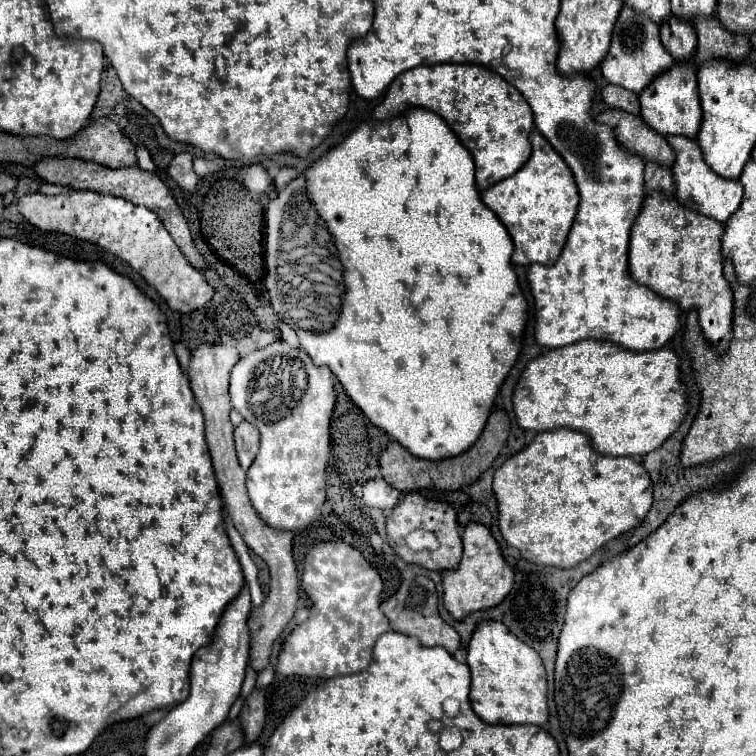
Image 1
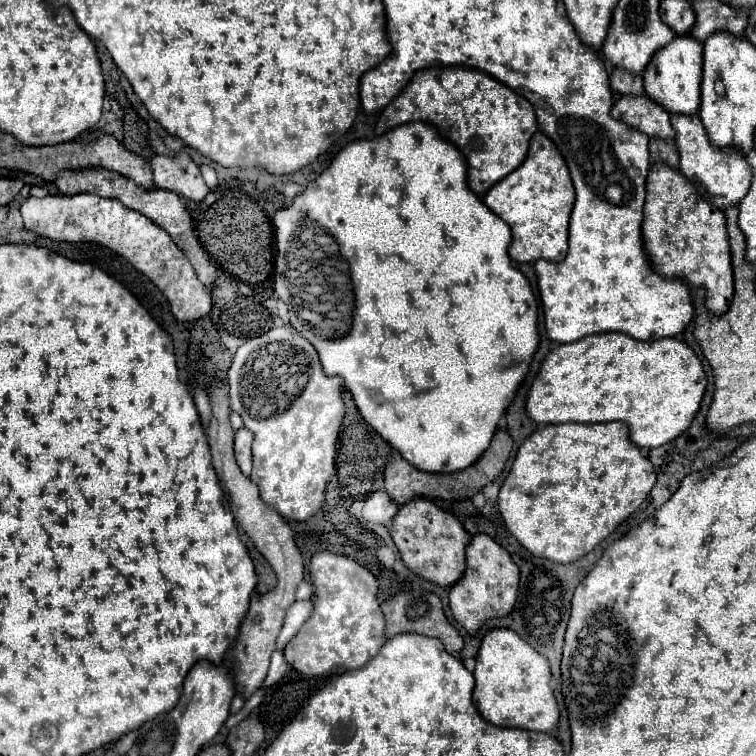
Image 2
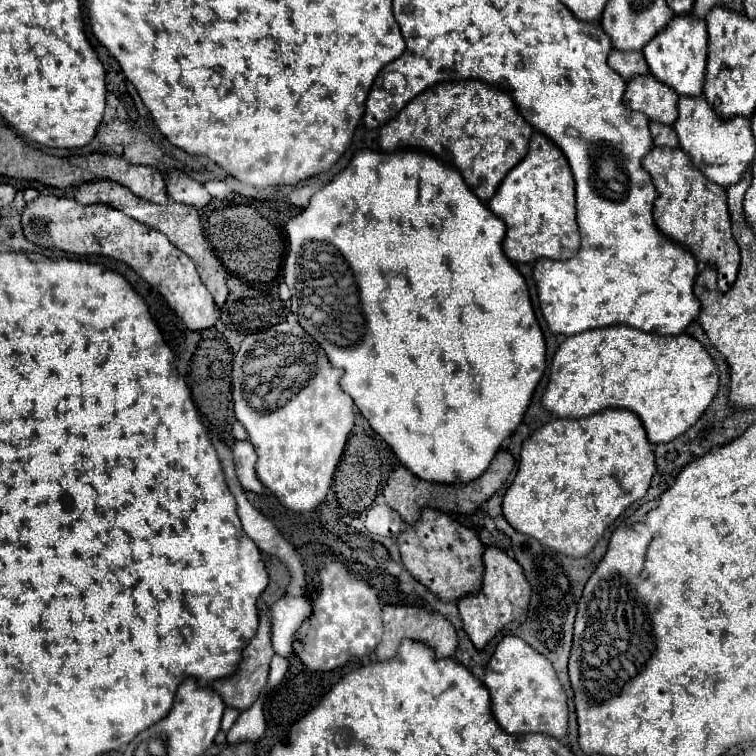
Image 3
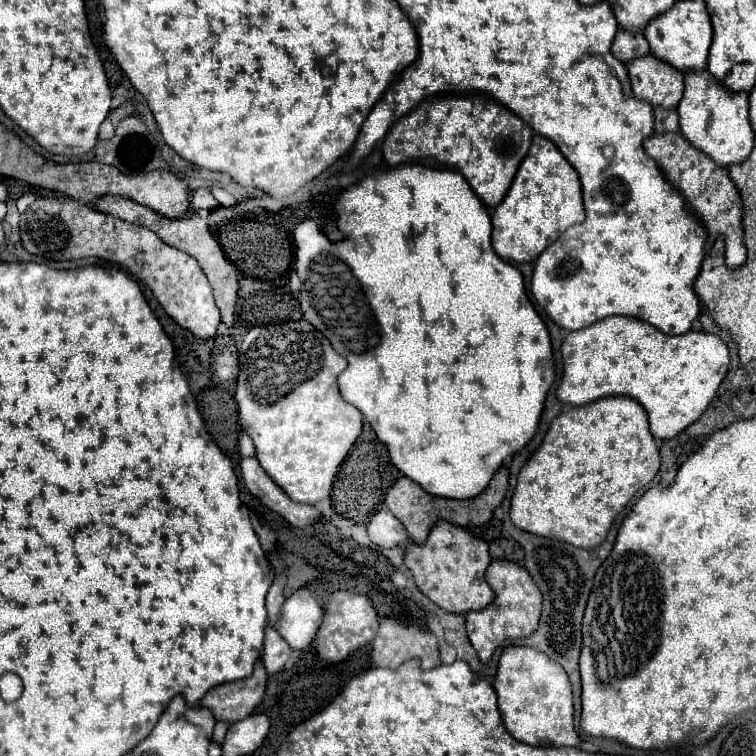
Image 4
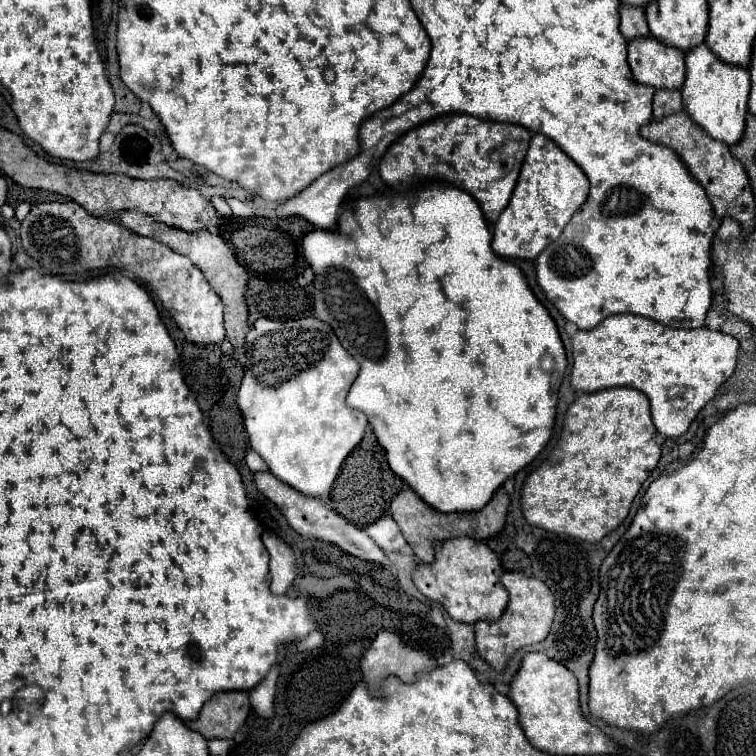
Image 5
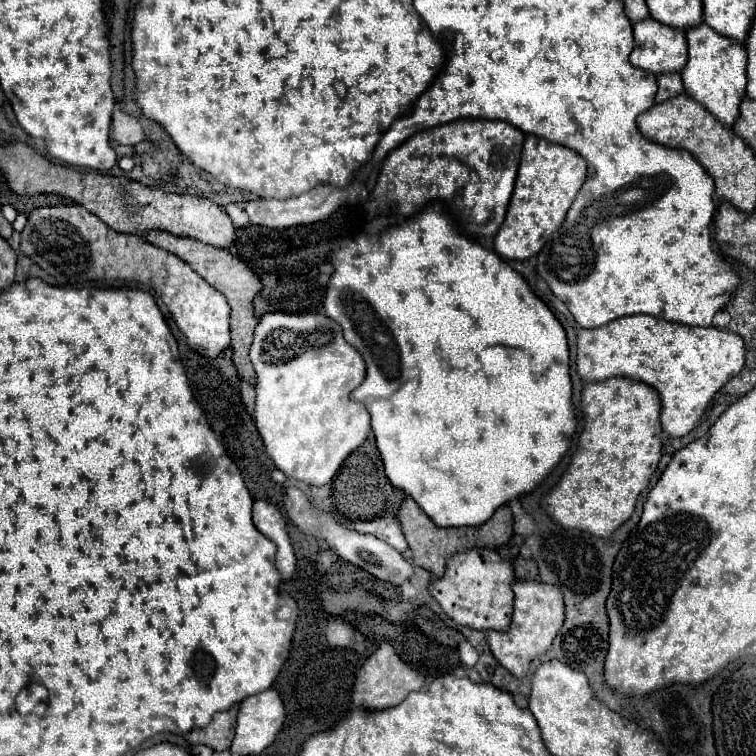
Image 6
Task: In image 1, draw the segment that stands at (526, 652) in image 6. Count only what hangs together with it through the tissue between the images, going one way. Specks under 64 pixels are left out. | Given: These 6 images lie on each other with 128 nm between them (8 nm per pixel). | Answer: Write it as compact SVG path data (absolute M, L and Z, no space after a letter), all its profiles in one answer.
M468 524L466 530L462 532L462 542L464 542L464 554L460 566L456 570L442 572L444 606L454 620L464 620L464 616L476 610L494 608L496 604L500 604L500 600L504 600L504 596L508 596L514 584L514 570L504 560L498 542L494 540L494 536L486 526Z

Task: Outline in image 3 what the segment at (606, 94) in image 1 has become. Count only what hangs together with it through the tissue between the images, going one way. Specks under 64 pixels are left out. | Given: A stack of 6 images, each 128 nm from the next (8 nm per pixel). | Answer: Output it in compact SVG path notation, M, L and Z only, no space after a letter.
M612 48L610 56L608 56L608 64L612 68L616 68L616 72L628 82L634 74L644 74L648 70L648 64L644 60L644 54L642 52L636 52L636 50L630 50L630 52L624 52L624 50L618 50L618 48Z

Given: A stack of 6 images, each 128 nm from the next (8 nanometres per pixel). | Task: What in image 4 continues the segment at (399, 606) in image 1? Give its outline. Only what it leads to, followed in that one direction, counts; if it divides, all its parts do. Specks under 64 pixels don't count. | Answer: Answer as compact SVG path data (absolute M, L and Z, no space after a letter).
M384 618L372 642L372 664L394 670L414 658L420 660L424 670L440 666L436 636L394 618Z

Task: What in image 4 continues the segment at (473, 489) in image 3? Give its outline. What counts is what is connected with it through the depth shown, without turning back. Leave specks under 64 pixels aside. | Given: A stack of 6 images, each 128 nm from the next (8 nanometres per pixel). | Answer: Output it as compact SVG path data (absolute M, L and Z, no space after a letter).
M500 468L496 472L496 476L492 478L490 486L486 488L486 492L482 492L480 496L472 498L472 500L446 500L446 498L436 498L436 496L430 496L426 494L416 482L412 482L410 478L402 476L396 480L396 484L388 490L386 494L386 508L404 524L408 536L416 542L416 544L424 544L424 540L428 538L432 526L438 522L438 520L448 520L460 528L468 528L470 524L474 526L484 526L492 520L492 514L494 510L502 504L504 496L508 492L508 470L506 468Z

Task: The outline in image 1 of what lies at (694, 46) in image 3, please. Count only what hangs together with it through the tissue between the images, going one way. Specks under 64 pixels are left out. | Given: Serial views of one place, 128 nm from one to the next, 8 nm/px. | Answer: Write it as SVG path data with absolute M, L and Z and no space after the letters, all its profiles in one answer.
M674 62L652 88L646 88L644 94L640 94L642 104L642 118L644 122L654 128L658 134L684 134L688 138L696 138L696 132L700 128L700 100L698 100L698 84L696 84L696 70L698 66L688 62Z

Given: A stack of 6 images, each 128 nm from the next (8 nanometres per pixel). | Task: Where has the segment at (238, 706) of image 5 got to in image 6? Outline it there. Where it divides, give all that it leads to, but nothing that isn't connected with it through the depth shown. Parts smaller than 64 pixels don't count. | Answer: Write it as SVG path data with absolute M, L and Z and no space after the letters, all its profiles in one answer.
M232 706L228 712L214 714L212 722L206 728L196 728L196 730L188 732L184 738L192 746L204 744L204 746L210 746L216 752L224 752L232 744L236 716L238 716L238 706Z

